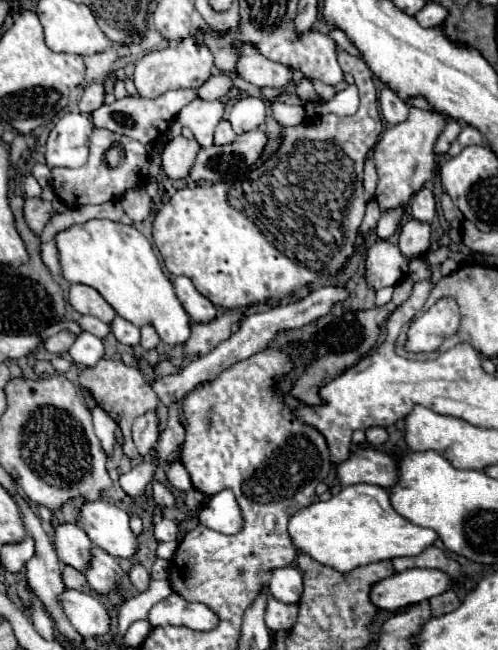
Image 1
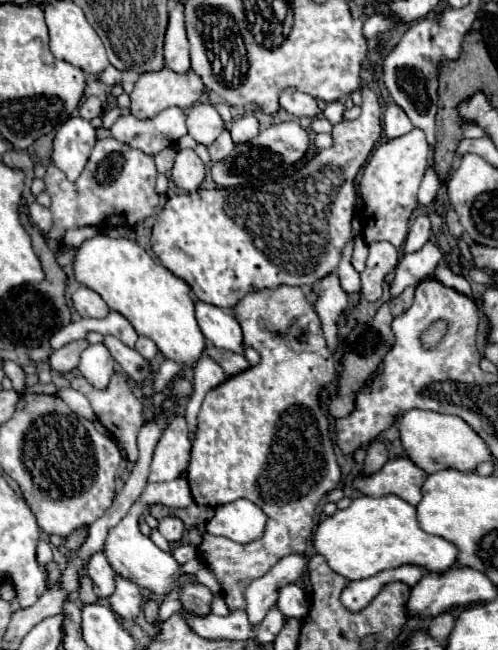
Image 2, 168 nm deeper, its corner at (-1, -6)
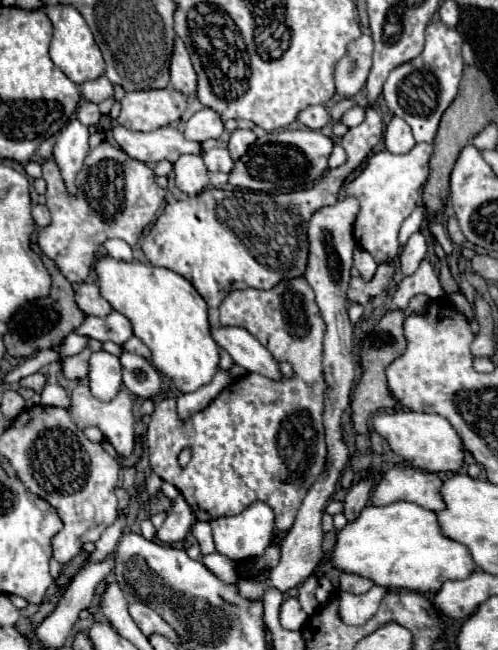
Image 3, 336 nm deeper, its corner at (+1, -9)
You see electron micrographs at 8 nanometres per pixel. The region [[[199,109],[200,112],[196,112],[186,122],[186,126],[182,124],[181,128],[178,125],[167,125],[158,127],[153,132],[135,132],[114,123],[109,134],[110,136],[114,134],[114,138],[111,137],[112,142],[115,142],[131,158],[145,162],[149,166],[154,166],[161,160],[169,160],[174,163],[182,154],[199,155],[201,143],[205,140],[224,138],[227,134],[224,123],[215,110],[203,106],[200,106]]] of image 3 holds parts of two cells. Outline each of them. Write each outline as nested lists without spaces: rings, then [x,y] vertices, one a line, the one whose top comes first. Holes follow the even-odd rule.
[[[200,106],[200,112],[196,112],[188,122],[186,126],[181,126],[184,133],[184,137],[187,140],[196,141],[202,143],[205,140],[220,139],[226,136],[224,123],[220,118],[220,115],[211,110]]]
[[[117,124],[110,130],[112,142],[115,142],[128,156],[149,166],[161,160],[174,163],[182,154],[197,154],[201,143],[187,140],[178,125],[161,126],[153,132],[135,132]]]

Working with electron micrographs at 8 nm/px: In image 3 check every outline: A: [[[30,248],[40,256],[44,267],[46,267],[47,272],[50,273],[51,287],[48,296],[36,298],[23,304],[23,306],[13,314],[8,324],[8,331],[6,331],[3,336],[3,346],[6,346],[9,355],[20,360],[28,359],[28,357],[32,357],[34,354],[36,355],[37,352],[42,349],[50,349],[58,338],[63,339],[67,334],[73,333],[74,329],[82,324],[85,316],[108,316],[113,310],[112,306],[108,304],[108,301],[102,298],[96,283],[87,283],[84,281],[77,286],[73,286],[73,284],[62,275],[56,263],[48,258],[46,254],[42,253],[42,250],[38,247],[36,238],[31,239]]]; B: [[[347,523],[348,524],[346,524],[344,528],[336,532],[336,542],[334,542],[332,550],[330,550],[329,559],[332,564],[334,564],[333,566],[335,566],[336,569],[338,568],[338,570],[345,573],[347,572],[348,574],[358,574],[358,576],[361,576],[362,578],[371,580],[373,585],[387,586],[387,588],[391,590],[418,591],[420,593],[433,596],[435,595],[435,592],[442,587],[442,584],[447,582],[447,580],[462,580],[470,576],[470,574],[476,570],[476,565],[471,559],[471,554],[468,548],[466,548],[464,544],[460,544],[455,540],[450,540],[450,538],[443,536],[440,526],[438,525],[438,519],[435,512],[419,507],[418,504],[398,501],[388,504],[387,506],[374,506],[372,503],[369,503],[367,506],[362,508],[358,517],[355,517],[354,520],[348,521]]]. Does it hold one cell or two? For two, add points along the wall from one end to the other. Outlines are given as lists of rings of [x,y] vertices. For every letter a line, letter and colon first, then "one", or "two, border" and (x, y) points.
A: two, border (76, 286), (74, 289), (74, 301), (85, 315)
B: one

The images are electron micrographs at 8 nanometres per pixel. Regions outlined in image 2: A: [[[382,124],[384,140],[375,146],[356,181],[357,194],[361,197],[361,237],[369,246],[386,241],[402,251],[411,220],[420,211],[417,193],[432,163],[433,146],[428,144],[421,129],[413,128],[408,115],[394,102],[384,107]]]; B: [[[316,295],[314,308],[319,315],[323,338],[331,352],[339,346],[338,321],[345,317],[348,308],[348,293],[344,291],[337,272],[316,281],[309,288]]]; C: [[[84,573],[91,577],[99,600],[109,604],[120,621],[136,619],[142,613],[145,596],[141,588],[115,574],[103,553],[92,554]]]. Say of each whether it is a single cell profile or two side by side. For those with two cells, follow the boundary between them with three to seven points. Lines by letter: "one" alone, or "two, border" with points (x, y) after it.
A: two, border (412, 127), (408, 132), (400, 136), (384, 139)
B: one
C: two, border (115, 574), (114, 591), (105, 602)

